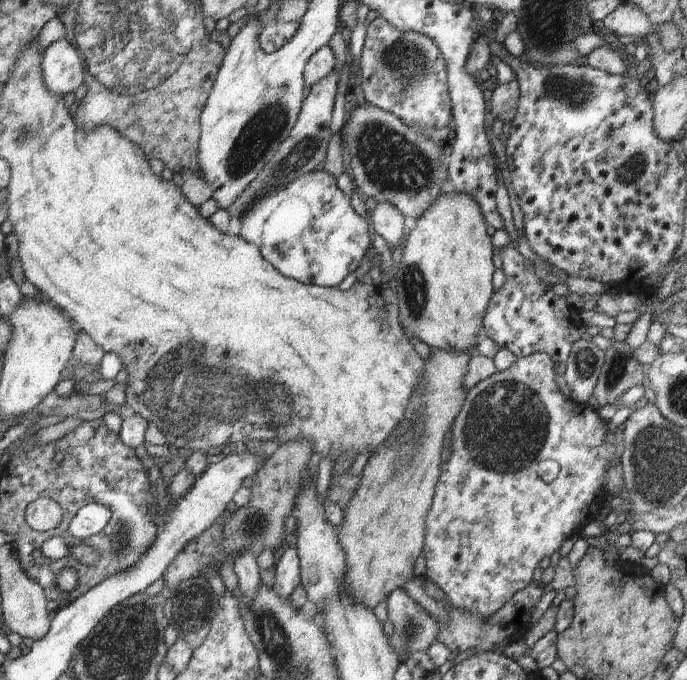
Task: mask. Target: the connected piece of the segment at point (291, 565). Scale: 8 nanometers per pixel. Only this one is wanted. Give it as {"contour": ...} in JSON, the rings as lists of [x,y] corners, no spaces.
{"contour":[[[295,548],[284,550],[275,564],[273,589],[282,597],[290,599],[294,589],[301,583],[300,559]]]}

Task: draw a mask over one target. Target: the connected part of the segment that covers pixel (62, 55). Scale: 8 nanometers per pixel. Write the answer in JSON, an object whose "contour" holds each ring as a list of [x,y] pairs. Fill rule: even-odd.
{"contour":[[[70,39],[53,42],[43,50],[41,62],[45,85],[56,94],[74,93],[83,83],[83,57]]]}

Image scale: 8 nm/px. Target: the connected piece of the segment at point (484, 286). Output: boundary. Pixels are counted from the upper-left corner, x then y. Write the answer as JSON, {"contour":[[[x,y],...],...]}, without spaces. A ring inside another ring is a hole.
{"contour":[[[454,191],[452,193],[442,193],[416,220],[415,228],[405,234],[407,240],[402,252],[402,258],[400,260],[398,271],[396,272],[392,281],[392,287],[397,294],[397,303],[399,306],[399,323],[405,330],[408,337],[416,336],[420,338],[422,342],[428,344],[430,348],[442,349],[451,351],[475,351],[477,343],[482,336],[483,328],[483,316],[486,312],[492,290],[492,274],[496,272],[494,264],[492,263],[492,241],[488,236],[486,228],[488,227],[482,214],[480,205],[472,197],[469,197],[466,193]]]}

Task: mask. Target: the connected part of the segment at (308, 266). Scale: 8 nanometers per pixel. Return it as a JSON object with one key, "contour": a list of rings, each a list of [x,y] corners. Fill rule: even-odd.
{"contour":[[[314,169],[310,173],[306,173],[298,178],[295,178],[292,182],[284,185],[283,188],[278,187],[276,190],[272,190],[272,192],[264,195],[262,198],[259,198],[257,203],[254,203],[251,207],[248,207],[247,211],[243,215],[239,216],[239,220],[239,235],[244,240],[247,240],[249,243],[257,246],[260,254],[264,257],[266,262],[269,262],[280,274],[307,285],[318,285],[319,287],[338,287],[344,278],[350,276],[350,274],[355,272],[355,270],[361,265],[368,247],[372,246],[372,232],[369,222],[360,217],[360,215],[352,209],[352,206],[350,205],[350,196],[346,196],[342,190],[338,188],[338,185],[336,185],[336,177],[324,170]]]}

